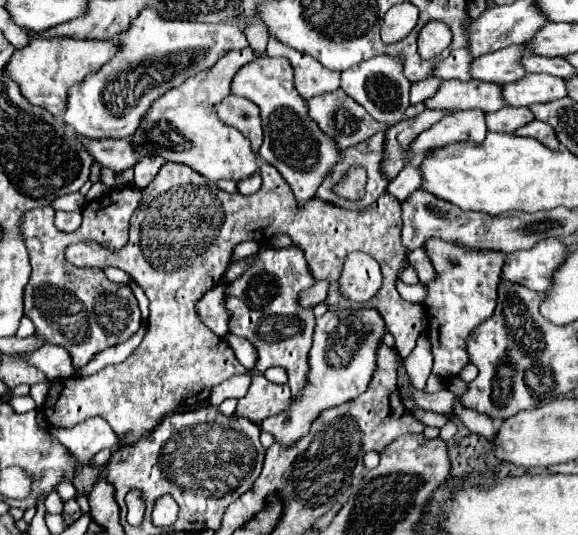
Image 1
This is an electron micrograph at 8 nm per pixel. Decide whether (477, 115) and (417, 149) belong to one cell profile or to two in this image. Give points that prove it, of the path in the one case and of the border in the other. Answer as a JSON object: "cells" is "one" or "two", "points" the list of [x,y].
{"cells":"one","points":[[433,135]]}

